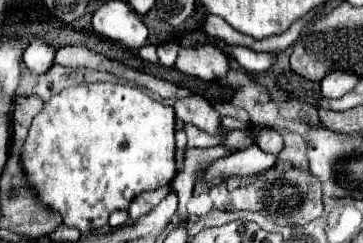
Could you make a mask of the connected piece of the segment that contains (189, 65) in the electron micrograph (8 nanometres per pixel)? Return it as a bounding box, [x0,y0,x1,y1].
[176,44,230,82]

